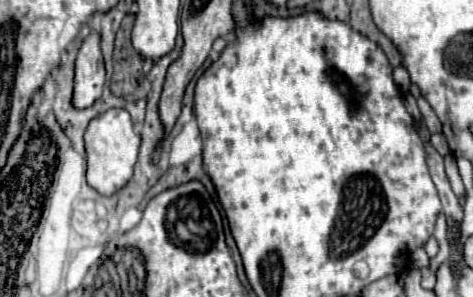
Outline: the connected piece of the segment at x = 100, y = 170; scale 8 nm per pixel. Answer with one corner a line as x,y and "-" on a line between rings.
108,109
106,113
94,117
88,123
88,129
84,133
86,143
86,157
88,157
88,183
102,195
112,195
120,187
128,183
132,177
134,163
138,159
140,149
140,135
132,127
130,113
126,109

